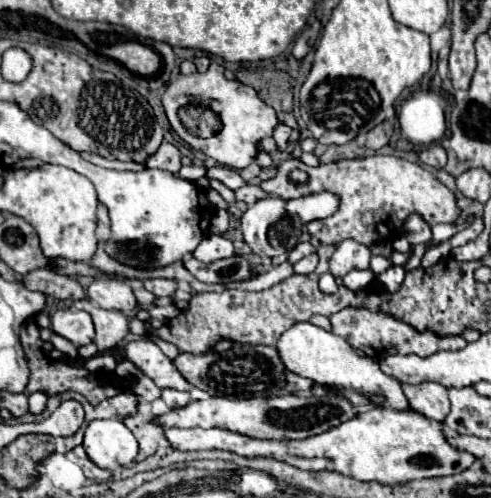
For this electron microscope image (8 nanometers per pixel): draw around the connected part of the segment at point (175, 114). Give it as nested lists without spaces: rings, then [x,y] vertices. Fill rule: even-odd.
[[[211,62],[209,70],[205,74],[195,72],[191,76],[181,74],[179,78],[175,78],[163,94],[163,108],[171,122],[171,128],[181,136],[181,140],[185,140],[193,150],[201,150],[205,156],[217,160],[219,164],[231,166],[231,168],[249,166],[251,160],[255,160],[255,156],[257,156],[255,144],[265,136],[273,136],[273,130],[277,126],[275,110],[271,106],[267,106],[251,86],[245,86],[237,80],[227,80],[223,76],[223,66],[219,66],[217,62]],[[197,100],[199,100],[199,106],[205,106],[219,116],[221,130],[215,132],[215,136],[211,136],[211,138],[201,138],[201,136],[191,134],[179,118],[179,108],[197,104]]]

